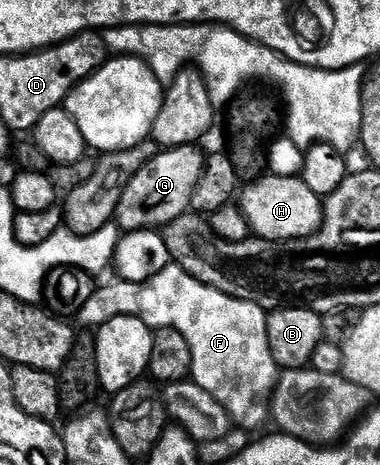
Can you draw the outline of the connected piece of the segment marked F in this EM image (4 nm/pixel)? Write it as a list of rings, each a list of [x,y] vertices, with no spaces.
[[[169,264],[148,282],[112,280],[109,286],[101,285],[78,311],[81,322],[79,325],[81,327],[84,325],[84,328],[99,328],[111,318],[118,316],[140,318],[148,327],[157,331],[176,330],[182,335],[188,345],[188,355],[192,361],[191,381],[196,382],[198,388],[208,392],[214,400],[218,400],[218,404],[224,406],[229,418],[237,427],[254,432],[264,421],[266,423],[269,421],[269,402],[278,381],[278,367],[268,343],[268,317],[266,311],[258,304],[218,292],[202,284],[197,278],[191,278],[182,267]]]

